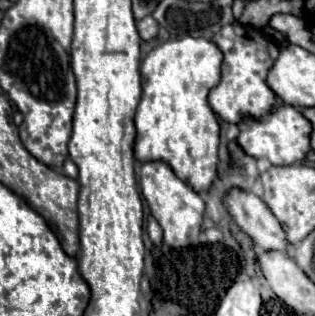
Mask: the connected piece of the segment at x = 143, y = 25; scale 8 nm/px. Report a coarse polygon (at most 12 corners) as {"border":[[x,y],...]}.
{"border":[[153,16],[137,22],[143,42],[151,42],[159,34],[159,24]]}

